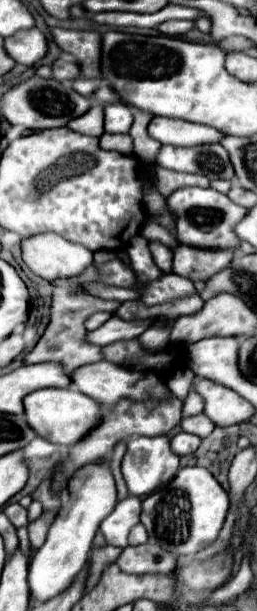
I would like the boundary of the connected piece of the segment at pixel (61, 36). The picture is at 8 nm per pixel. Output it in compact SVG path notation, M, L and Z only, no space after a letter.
M53 27L51 35L65 53L77 59L83 77L101 77L99 75L101 35L97 31L73 31L73 29Z

